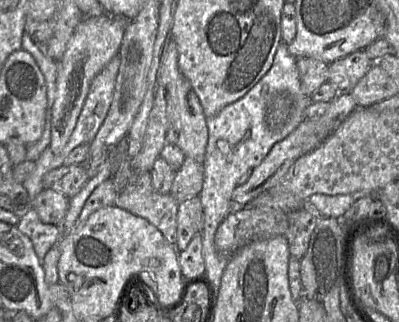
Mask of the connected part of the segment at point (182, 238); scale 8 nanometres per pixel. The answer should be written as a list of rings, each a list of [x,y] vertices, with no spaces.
[[[199,197],[190,198],[179,204],[177,213],[177,250],[179,252],[187,248],[197,233],[202,233],[203,224],[203,207]]]

